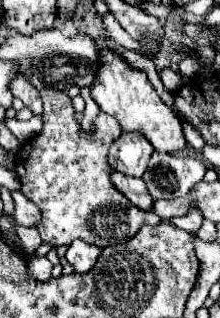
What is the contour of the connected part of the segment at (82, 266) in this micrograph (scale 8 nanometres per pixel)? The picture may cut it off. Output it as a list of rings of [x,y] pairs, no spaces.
[[[75,239],[75,241],[69,245],[65,257],[67,257],[67,261],[75,267],[75,273],[87,273],[87,271],[95,265],[99,253],[101,253],[99,247]]]

